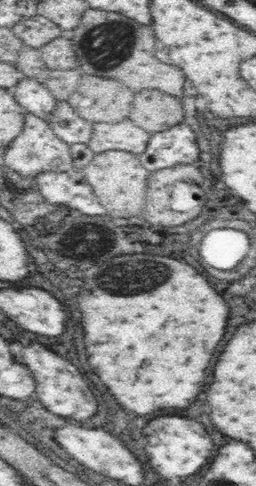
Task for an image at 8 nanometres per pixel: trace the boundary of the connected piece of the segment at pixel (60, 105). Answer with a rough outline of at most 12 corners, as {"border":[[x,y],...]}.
{"border":[[67,101],[47,122],[65,143],[88,144],[91,122]]}

